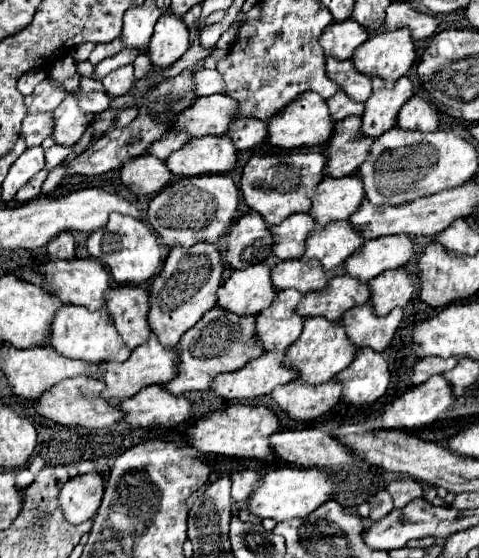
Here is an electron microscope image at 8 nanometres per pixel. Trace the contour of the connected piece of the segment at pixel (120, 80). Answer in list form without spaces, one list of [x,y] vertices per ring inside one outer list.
[[[125,65],[125,67],[119,67],[115,71],[111,71],[105,79],[103,79],[103,85],[105,85],[105,91],[111,93],[111,95],[125,95],[135,83],[135,77],[133,77],[133,65]]]

